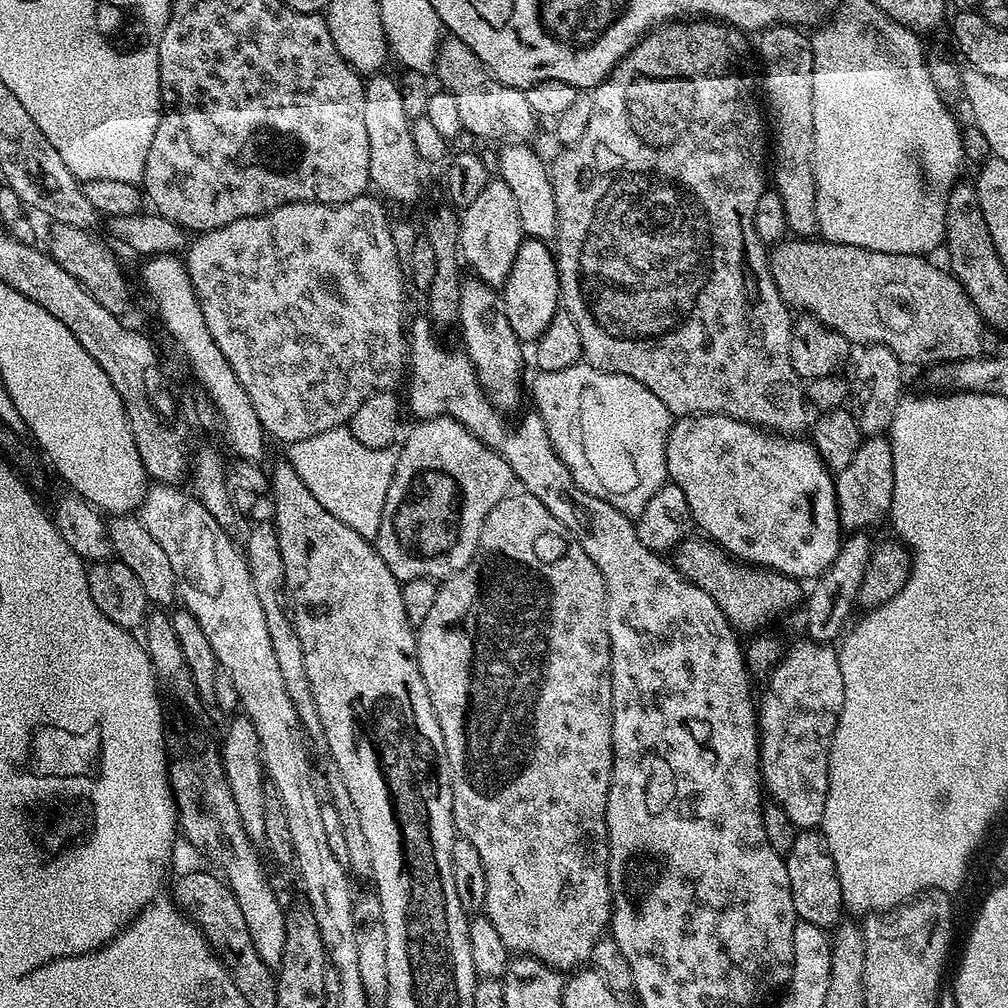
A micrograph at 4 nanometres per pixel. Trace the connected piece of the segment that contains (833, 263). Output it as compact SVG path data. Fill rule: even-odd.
M785 238L779 244L771 245L768 253L768 265L770 274L774 278L774 286L778 286L778 294L782 294L784 303L793 309L801 308L801 313L815 316L820 323L827 328L833 328L838 334L842 334L853 345L867 346L870 344L885 344L885 346L900 359L901 365L908 364L928 364L927 366L940 366L945 362L953 360L978 360L986 356L993 355L997 351L997 333L984 323L983 318L978 314L974 302L966 294L966 290L956 281L956 277L951 271L943 267L935 268L931 264L931 259L923 255L914 254L894 254L893 252L879 252L878 250L866 250L862 246L850 246L849 244L830 244L823 238Z

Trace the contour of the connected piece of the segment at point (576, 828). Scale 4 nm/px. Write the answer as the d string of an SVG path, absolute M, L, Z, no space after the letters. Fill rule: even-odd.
M513 490L513 491L511 491L511 492L509 492L509 493L508 493L508 495L506 495L506 496L504 496L504 497L503 497L503 498L502 498L502 502L498 502L498 506L494 506L494 510L490 510L490 514L486 514L486 522L485 522L485 523L484 523L484 525L483 525L483 526L482 526L482 534L481 534L481 535L480 535L480 545L479 545L479 546L477 546L477 547L476 547L476 553L475 553L475 554L474 554L474 558L470 558L470 562L469 562L469 563L468 563L468 565L467 565L467 566L466 566L466 567L465 567L465 568L464 568L464 569L463 569L463 570L461 570L461 571L460 571L460 572L459 572L459 573L458 573L458 574L454 574L454 575L453 575L453 576L449 576L449 577L448 577L448 579L447 579L447 580L445 580L445 581L443 581L443 583L441 583L441 584L440 584L440 585L439 585L439 587L438 587L438 590L437 590L437 598L436 598L436 599L434 599L434 606L432 606L432 607L431 607L431 609L430 609L430 614L427 614L427 615L426 615L426 618L425 618L425 620L424 620L424 621L422 621L422 622L421 622L421 623L420 623L420 625L418 625L418 631L417 631L417 632L416 632L416 657L417 657L417 658L418 658L418 666L419 666L419 667L420 667L420 669L421 669L421 670L422 670L422 678L423 678L423 679L424 679L424 681L425 681L425 682L426 682L426 690L427 690L427 691L428 691L428 693L429 693L429 694L430 694L430 702L431 702L431 703L432 703L432 705L433 705L433 706L434 706L434 714L435 714L435 715L436 715L436 717L437 717L437 718L438 718L438 722L439 722L439 723L440 723L440 729L441 729L441 730L442 730L442 734L443 734L443 735L444 735L444 745L445 745L445 746L446 746L446 758L447 758L447 759L448 759L448 765L449 765L449 766L450 766L450 774L451 774L451 775L452 775L452 822L453 822L453 824L455 824L455 825L456 825L456 830L457 830L457 833L459 833L459 835L460 835L460 836L461 836L461 837L463 837L463 839L465 839L465 840L468 840L468 841L470 841L470 843L471 843L471 844L473 844L473 845L474 845L474 847L475 847L475 848L477 848L477 850L478 850L478 854L479 854L479 856L480 856L480 857L482 857L482 866L483 866L483 867L484 867L484 873L485 873L485 874L486 874L486 898L485 898L485 899L484 899L484 907L483 907L483 909L482 909L482 912L483 912L483 915L486 915L486 916L488 916L488 917L489 917L489 918L490 918L490 920L491 920L491 921L492 921L492 922L494 922L494 926L495 926L495 927L497 927L497 929L498 929L498 934L499 934L499 935L501 935L501 937L502 937L502 942L506 942L506 946L507 946L507 947L508 947L508 951L509 951L509 953L512 953L512 954L523 954L523 955L526 955L526 956L532 956L532 957L534 957L534 959L535 959L535 960L541 960L541 962L543 962L543 963L544 963L544 964L549 964L549 965L550 965L550 966L551 966L551 967L552 967L552 968L554 968L554 969L557 969L557 970L559 970L559 971L560 971L560 972L561 972L561 973L564 973L564 974L568 974L568 973L571 973L571 972L572 972L572 971L573 971L573 970L576 970L576 969L579 969L579 968L580 968L580 967L581 967L581 966L584 966L584 965L587 965L587 964L588 964L588 963L589 963L589 960L590 960L590 957L591 957L591 955L592 955L592 947L593 947L593 946L594 946L594 945L596 945L596 944L597 944L597 943L598 943L598 942L599 942L599 941L600 941L600 937L601 937L601 936L603 936L603 935L605 935L605 932L606 932L606 929L607 929L607 928L608 928L608 927L609 927L609 924L610 924L610 921L611 921L611 919L612 919L612 887L611 887L611 886L610 886L610 882L609 882L609 881L608 881L608 823L607 823L607 822L606 822L606 806L607 806L607 805L608 805L608 791L609 791L609 790L610 790L610 786L611 786L611 785L612 785L612 643L611 643L611 642L610 642L610 634L609 634L609 633L608 633L608 619L606 619L606 617L604 617L604 615L605 615L605 614L606 614L606 586L605 586L605 585L604 585L604 579L603 579L603 578L602 578L602 574L601 574L601 573L600 573L600 571L599 571L599 570L598 570L598 566L594 566L594 562L590 562L590 554L586 554L586 550L582 550L582 546L581 546L581 545L580 545L580 543L579 543L579 542L578 542L578 538L574 538L574 534L570 534L570 530L566 530L566 526L562 526L562 522L558 522L558 518L554 518L554 514L550 514L550 510L546 510L546 506L542 506L542 502L538 502L538 498L534 498L534 497L533 497L533 496L532 496L532 495L530 495L530 493L529 493L529 492L525 492L525 491L523 491L523 490Z

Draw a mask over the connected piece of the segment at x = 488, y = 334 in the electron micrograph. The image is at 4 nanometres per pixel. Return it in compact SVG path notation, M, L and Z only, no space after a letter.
M473 276L465 277L461 281L459 292L459 318L457 320L458 329L462 332L462 342L464 351L470 358L475 368L479 384L483 386L488 400L500 411L508 414L510 410L516 409L522 400L522 374L524 372L523 345L515 336L514 330L508 323L504 309L499 306L500 298L495 289L486 283L481 282Z

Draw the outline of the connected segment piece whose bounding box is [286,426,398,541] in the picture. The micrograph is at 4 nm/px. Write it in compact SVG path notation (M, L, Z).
M346 426L314 434L314 438L299 440L287 445L286 459L294 466L298 478L306 484L306 490L318 498L320 505L338 522L346 522L350 530L375 541L378 526L382 526L382 510L386 506L386 494L390 482L396 477L395 447L367 448L354 438Z

